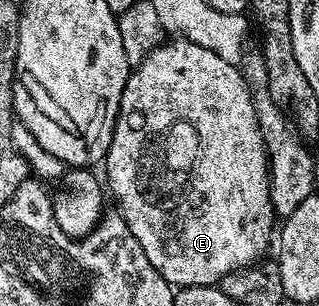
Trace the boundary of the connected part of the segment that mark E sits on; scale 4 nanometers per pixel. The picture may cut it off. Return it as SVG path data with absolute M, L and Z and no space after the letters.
M177 36L172 40L162 41L150 54L142 57L139 65L130 69L129 79L123 88L123 100L119 104L115 132L111 136L111 148L105 153L103 178L107 183L108 193L113 193L113 198L117 201L116 209L123 216L127 228L131 228L135 240L139 240L143 252L147 252L147 260L151 260L153 267L177 288L211 286L228 273L253 266L266 257L265 249L269 246L269 237L272 234L274 237L275 234L275 215L269 191L269 158L265 153L265 141L259 128L251 87L244 73L237 69L234 63L223 60L223 56L215 56L215 52L199 48L199 44L186 38Z

